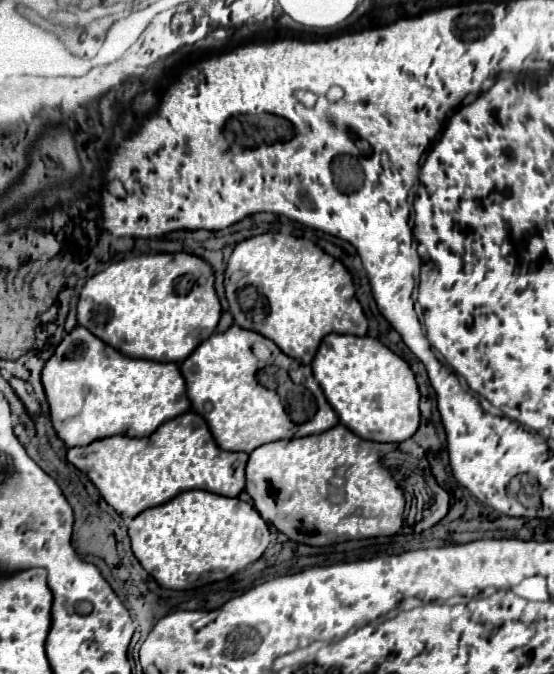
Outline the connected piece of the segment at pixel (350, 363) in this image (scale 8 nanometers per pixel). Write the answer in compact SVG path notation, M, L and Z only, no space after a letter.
M328 334L312 360L316 382L340 422L356 436L374 442L404 442L418 430L421 394L410 366L370 336Z

